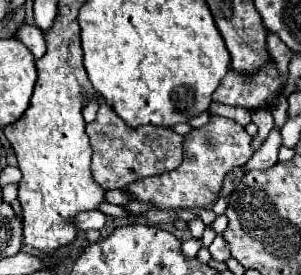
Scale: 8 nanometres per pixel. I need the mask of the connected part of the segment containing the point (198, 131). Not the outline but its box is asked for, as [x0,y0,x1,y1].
[127,115,253,210]

